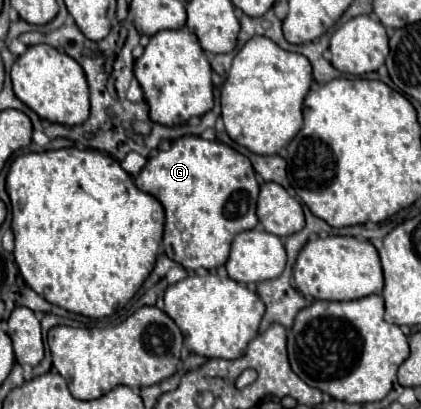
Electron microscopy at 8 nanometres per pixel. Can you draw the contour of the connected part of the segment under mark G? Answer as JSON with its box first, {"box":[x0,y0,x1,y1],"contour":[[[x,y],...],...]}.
{"box":[134,135,258,271],"contour":[[[196,135],[180,137],[170,149],[150,157],[134,181],[138,189],[154,195],[164,205],[164,251],[188,271],[200,267],[210,271],[224,265],[234,235],[254,229],[258,223],[256,173],[244,155],[220,141],[206,141]]]}

